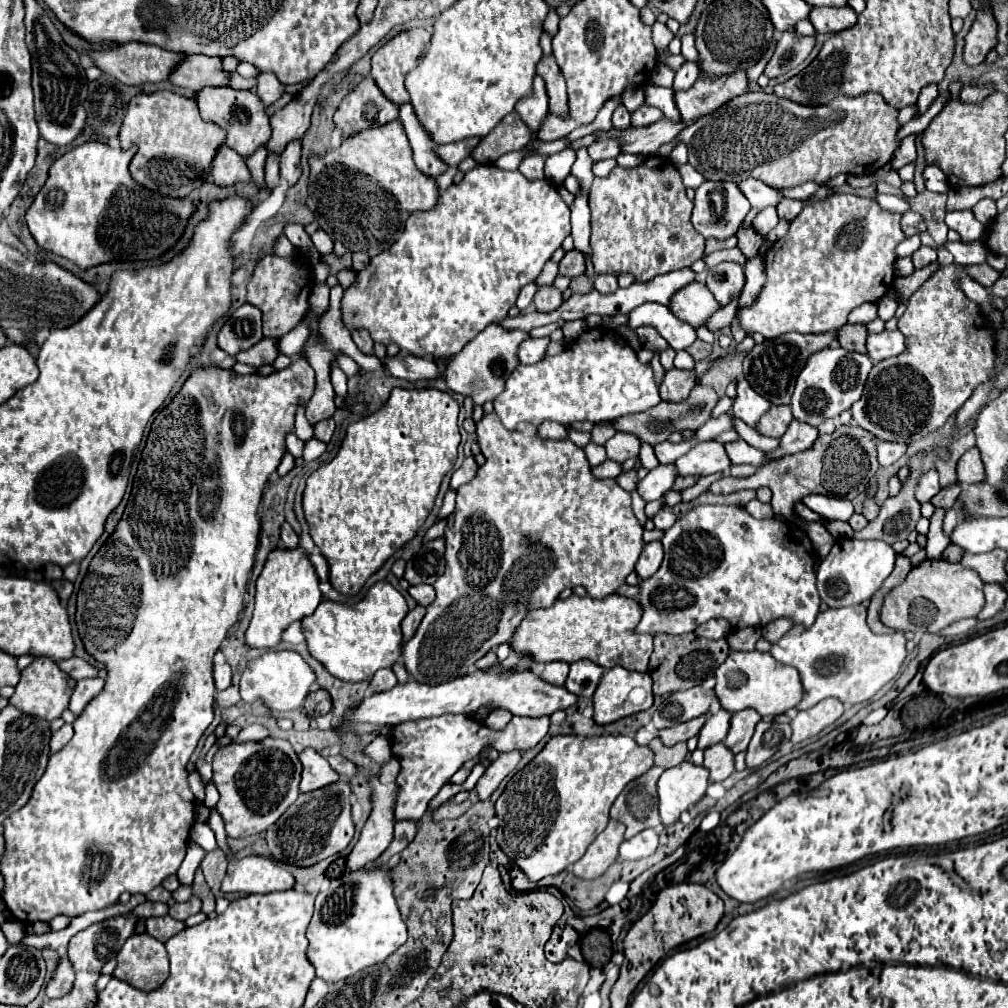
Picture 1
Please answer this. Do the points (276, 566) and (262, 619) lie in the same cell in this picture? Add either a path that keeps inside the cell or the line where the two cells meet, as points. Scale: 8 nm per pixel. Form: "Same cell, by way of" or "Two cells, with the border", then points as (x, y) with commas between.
Same cell, by way of (262, 592)

